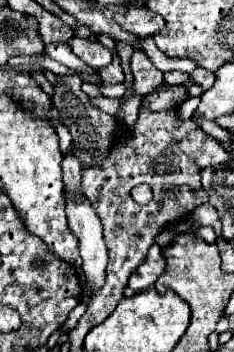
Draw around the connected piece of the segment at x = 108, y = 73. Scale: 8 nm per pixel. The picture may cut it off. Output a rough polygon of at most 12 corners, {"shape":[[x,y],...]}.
{"shape":[[121,60],[99,70],[103,86],[123,84]]}

